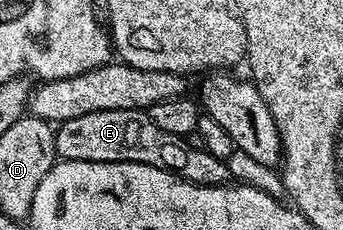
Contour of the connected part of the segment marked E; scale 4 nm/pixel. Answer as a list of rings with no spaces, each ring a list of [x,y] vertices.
[[[144,109],[135,111],[91,111],[91,115],[79,115],[79,119],[67,119],[56,126],[53,138],[57,156],[62,161],[90,161],[91,163],[143,163],[147,167],[159,167],[174,173],[196,185],[230,184],[229,161],[215,159],[211,151],[190,147],[185,138],[162,131],[151,123]]]

